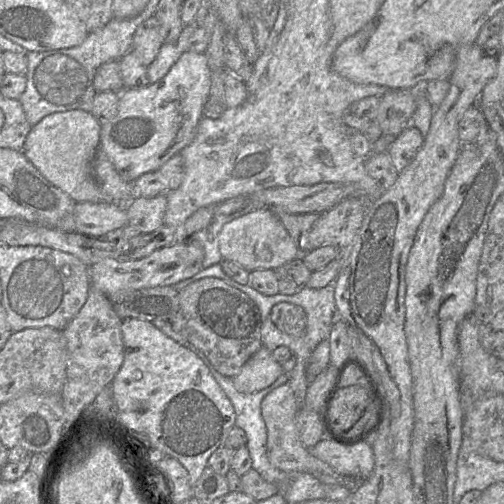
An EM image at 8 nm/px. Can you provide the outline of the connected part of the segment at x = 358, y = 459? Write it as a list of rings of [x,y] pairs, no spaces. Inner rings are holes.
[[[324,437],[310,452],[338,473],[361,481],[367,479],[374,470],[373,450],[365,441],[341,445]]]

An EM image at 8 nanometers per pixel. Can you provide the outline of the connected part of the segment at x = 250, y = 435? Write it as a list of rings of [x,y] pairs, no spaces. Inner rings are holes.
[[[155,319],[152,322],[153,325],[159,329],[161,332],[163,332],[166,336],[170,337],[177,343],[181,344],[182,346],[188,348],[192,352],[194,352],[202,361],[203,363],[208,367],[211,375],[214,377],[218,385],[221,387],[221,389],[225,392],[229,400],[231,401],[234,411],[235,411],[235,426],[241,428],[247,437],[247,444],[246,447],[249,451],[249,456],[252,461],[252,469],[256,470],[260,476],[267,482],[272,483],[277,486],[278,491],[284,490],[284,484],[289,482],[288,474],[284,471],[281,471],[277,468],[275,468],[269,461],[267,456],[267,430],[265,422],[262,418],[261,413],[261,403],[265,396],[270,393],[275,388],[279,387],[280,385],[287,383],[289,380],[289,373],[282,373],[277,380],[270,385],[269,387],[255,392],[255,393],[241,393],[236,390],[233,384],[233,378],[225,377],[222,374],[220,374],[210,363],[210,361],[207,359],[207,357],[204,355],[204,353],[196,348],[193,344],[191,344],[182,334],[176,332],[173,327],[172,323],[168,319]]]

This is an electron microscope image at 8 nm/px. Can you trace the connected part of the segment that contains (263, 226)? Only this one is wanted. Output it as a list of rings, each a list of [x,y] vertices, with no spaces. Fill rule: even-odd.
[[[258,208],[223,225],[218,235],[223,259],[235,262],[249,272],[276,269],[300,257],[300,250],[276,214],[268,208]]]

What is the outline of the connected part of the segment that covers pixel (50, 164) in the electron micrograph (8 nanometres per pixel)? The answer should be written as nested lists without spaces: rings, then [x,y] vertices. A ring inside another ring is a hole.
[[[56,112],[32,127],[22,152],[46,180],[75,202],[107,202],[110,200],[100,189],[92,172],[93,160],[99,149],[100,129],[101,125],[90,112]]]

